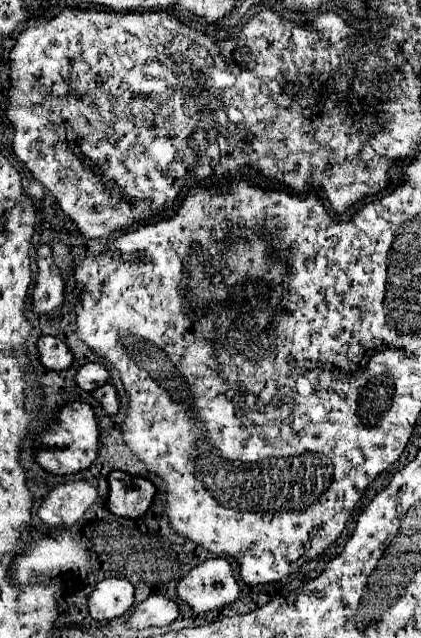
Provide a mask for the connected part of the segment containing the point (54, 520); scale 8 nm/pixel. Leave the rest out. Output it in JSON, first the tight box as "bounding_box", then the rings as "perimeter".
{"bounding_box":[37,482,99,528],"perimeter":[[[65,482],[53,488],[37,512],[37,516],[53,528],[69,528],[99,500],[99,492],[89,482]]]}

